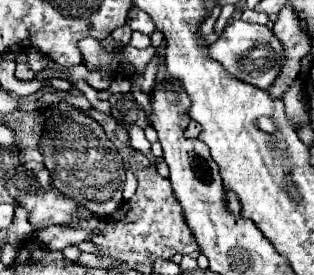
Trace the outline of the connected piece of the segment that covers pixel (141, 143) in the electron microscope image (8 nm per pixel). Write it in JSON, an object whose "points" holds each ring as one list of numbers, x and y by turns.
{"points":[[136,124,127,126,127,130,132,147,145,154,149,158,150,165,156,168,157,162,155,157,151,154,151,143,146,139,144,130,138,127]]}

